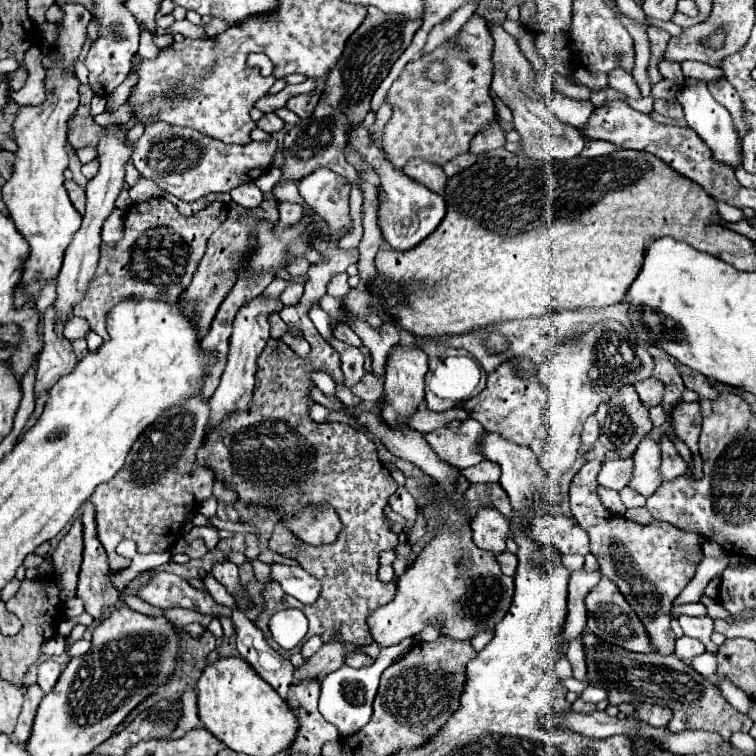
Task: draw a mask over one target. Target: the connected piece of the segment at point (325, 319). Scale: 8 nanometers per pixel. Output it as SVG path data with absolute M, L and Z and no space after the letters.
M313 304L308 312L308 316L312 320L313 324L315 325L316 329L320 333L320 335L325 338L326 340L329 340L333 337L333 326L334 322L324 312L319 304Z

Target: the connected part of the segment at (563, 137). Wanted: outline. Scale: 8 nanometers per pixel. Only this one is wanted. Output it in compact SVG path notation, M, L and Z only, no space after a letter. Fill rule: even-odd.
M488 24L488 30L492 34L494 42L494 52L492 52L492 62L494 62L494 80L492 80L492 90L502 96L502 102L512 110L514 114L514 126L518 134L522 136L522 154L534 160L550 162L550 160L572 160L580 156L584 148L584 138L578 132L578 128L568 126L556 118L556 114L532 92L532 64L526 60L522 54L518 42L514 36L510 36L502 26L498 24Z

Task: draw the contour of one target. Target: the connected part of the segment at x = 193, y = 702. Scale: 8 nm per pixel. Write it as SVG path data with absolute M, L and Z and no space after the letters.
M188 688L182 695L182 713L177 728L164 740L175 740L184 736L187 732L200 725L197 709L197 695L192 688Z

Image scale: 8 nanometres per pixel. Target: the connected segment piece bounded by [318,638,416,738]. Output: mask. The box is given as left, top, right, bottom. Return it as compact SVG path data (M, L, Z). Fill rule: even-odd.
M408 638L396 646L384 648L380 652L380 656L374 660L372 666L366 668L350 668L350 666L342 666L336 672L328 674L322 682L320 682L320 698L318 698L318 706L320 706L320 714L338 728L338 736L340 738L348 738L350 734L356 734L358 730L362 730L370 716L372 716L372 702L380 684L380 674L394 662L398 662L412 646L416 644L416 638Z

